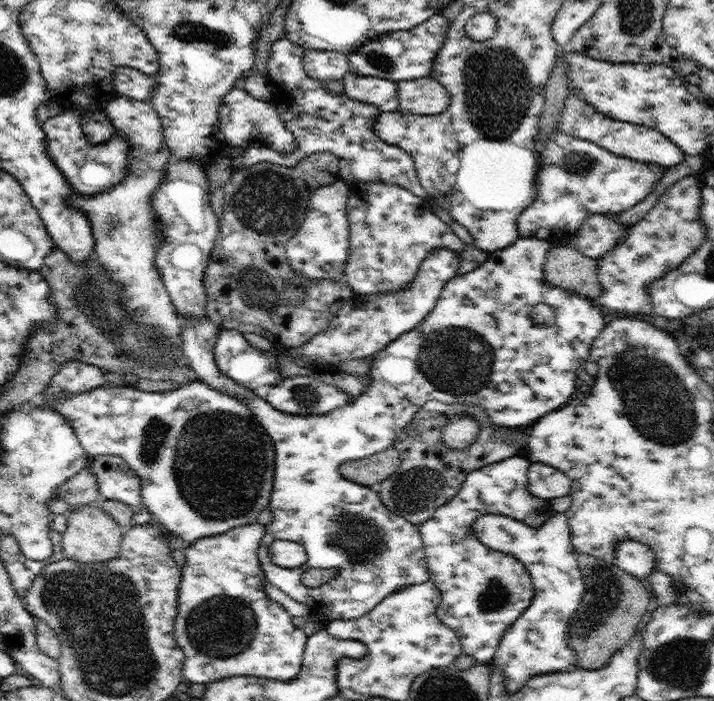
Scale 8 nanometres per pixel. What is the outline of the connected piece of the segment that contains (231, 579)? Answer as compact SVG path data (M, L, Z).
M256 521L231 528L224 534L198 539L185 548L174 634L185 656L183 678L189 682L207 685L230 677L264 677L287 681L301 671L308 637L302 628L292 623L292 616L278 602L272 602L264 592L265 575L257 550L265 534L265 525Z

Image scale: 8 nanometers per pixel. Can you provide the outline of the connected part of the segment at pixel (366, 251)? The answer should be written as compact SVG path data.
M375 180L374 182L353 181L349 183L351 193L346 203L349 222L349 256L344 268L345 281L354 293L380 294L398 292L406 288L418 274L422 261L437 248L462 252L467 245L454 234L437 214L433 213L432 202L424 200L406 188Z

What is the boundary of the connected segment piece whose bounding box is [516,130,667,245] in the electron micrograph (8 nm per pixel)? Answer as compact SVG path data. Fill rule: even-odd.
M560 130L552 133L550 139L546 139L544 143L542 139L537 140L537 143L541 152L540 171L536 175L538 194L535 201L518 215L516 228L518 228L519 238L534 238L552 245L557 245L564 238L572 236L591 214L619 214L636 206L654 190L667 170L658 164L636 162L630 158L617 156L594 142L577 137L571 138Z

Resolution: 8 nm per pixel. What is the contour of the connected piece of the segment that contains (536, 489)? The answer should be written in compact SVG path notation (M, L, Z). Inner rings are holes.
M532 462L527 472L531 495L543 499L566 496L571 492L571 480L553 466Z

